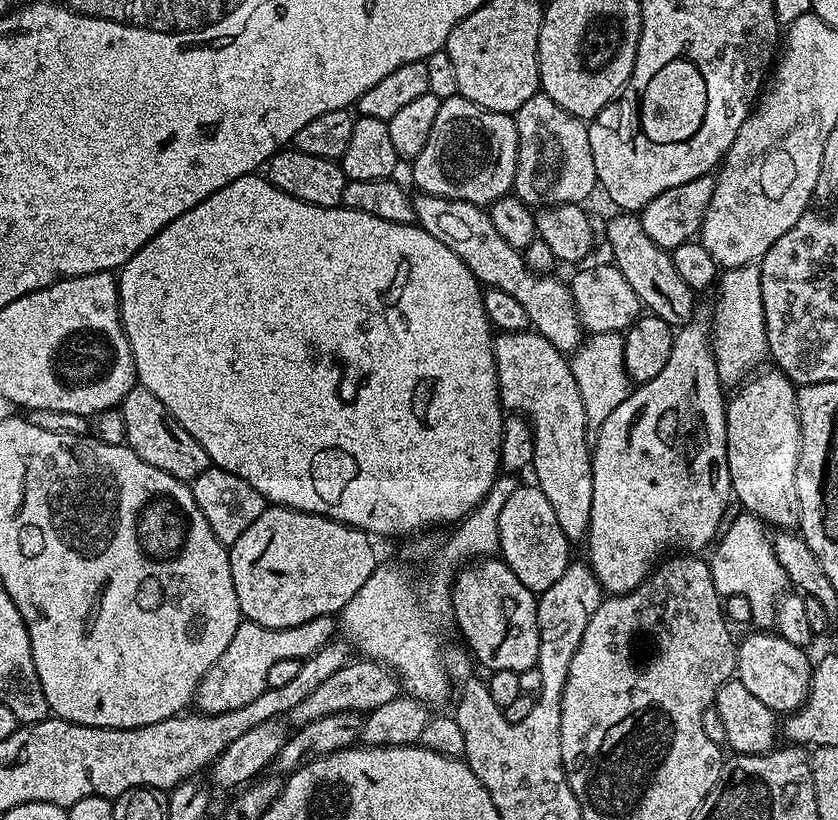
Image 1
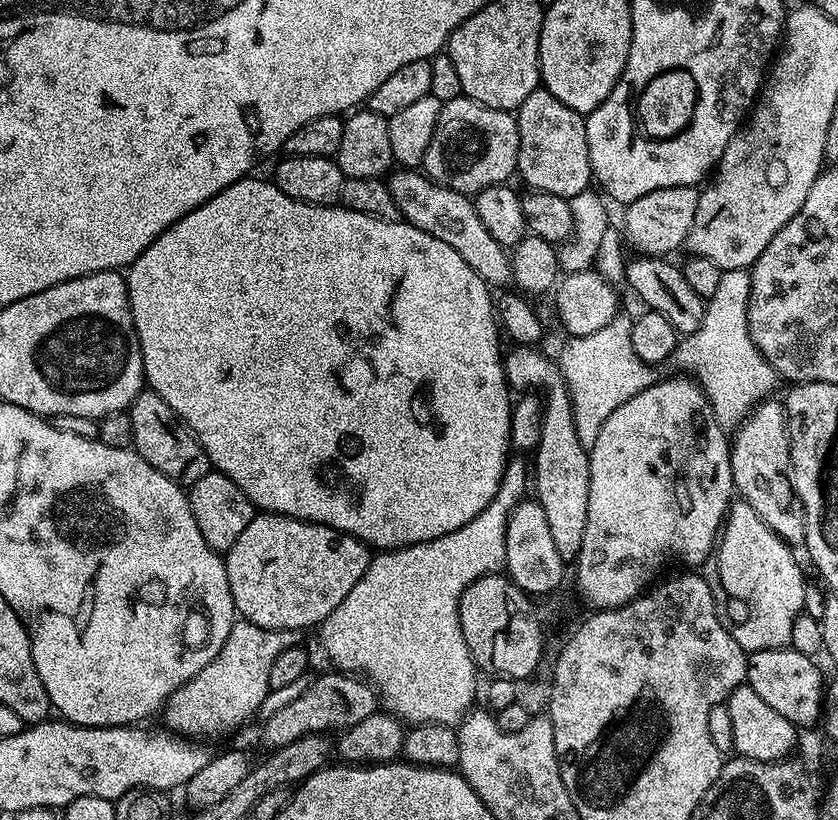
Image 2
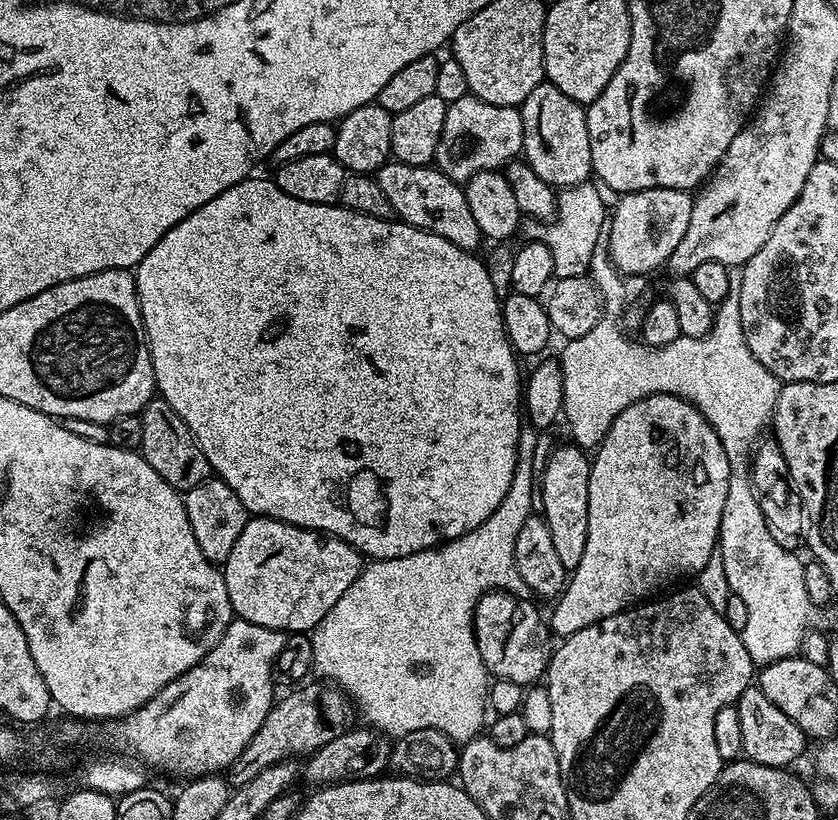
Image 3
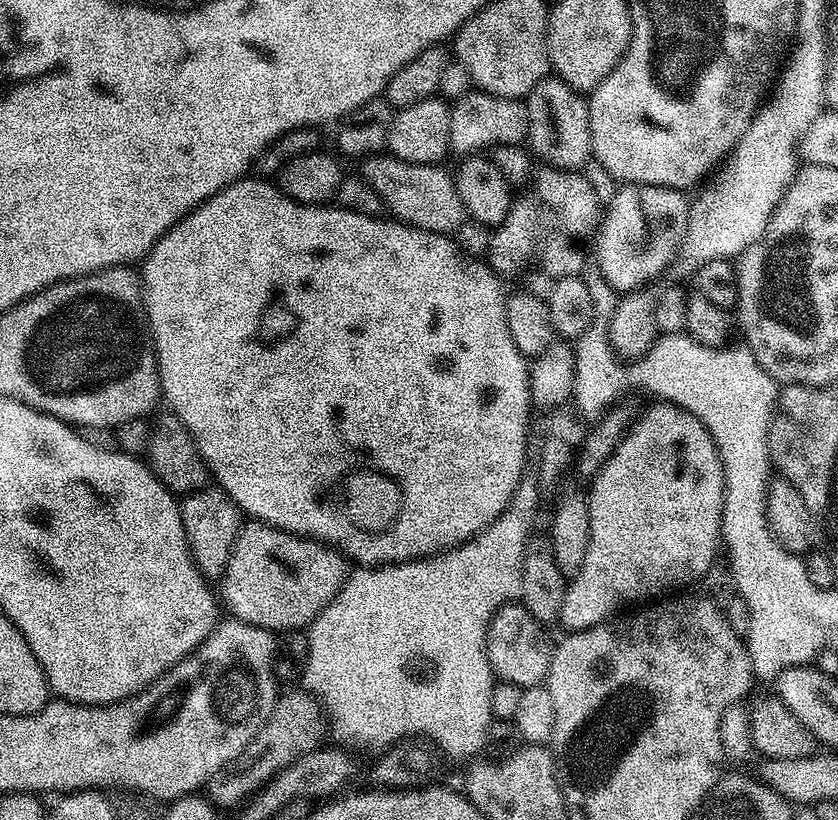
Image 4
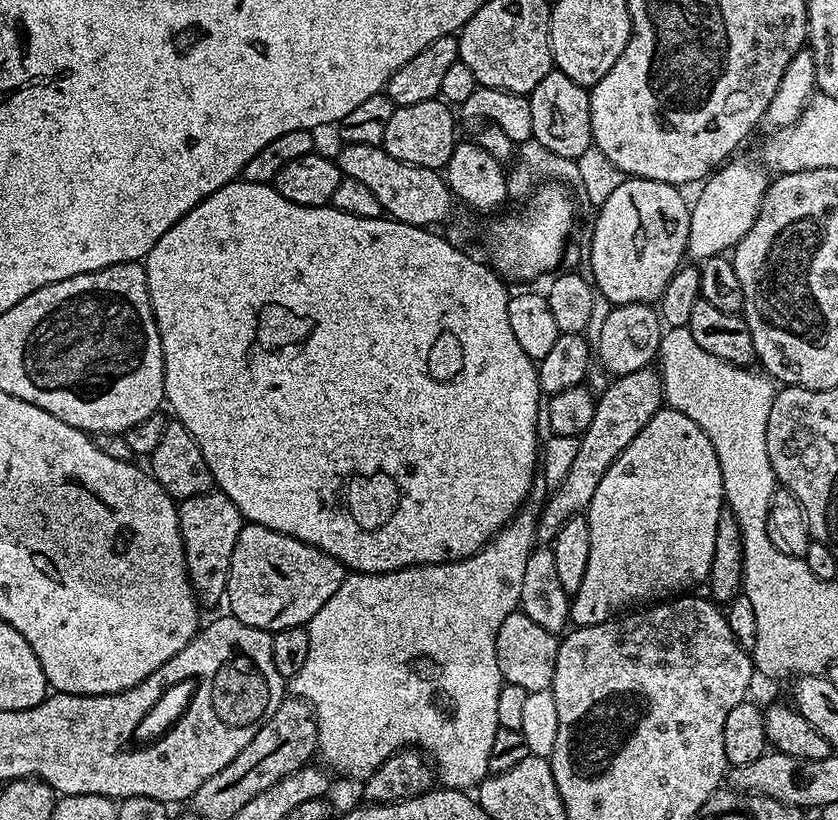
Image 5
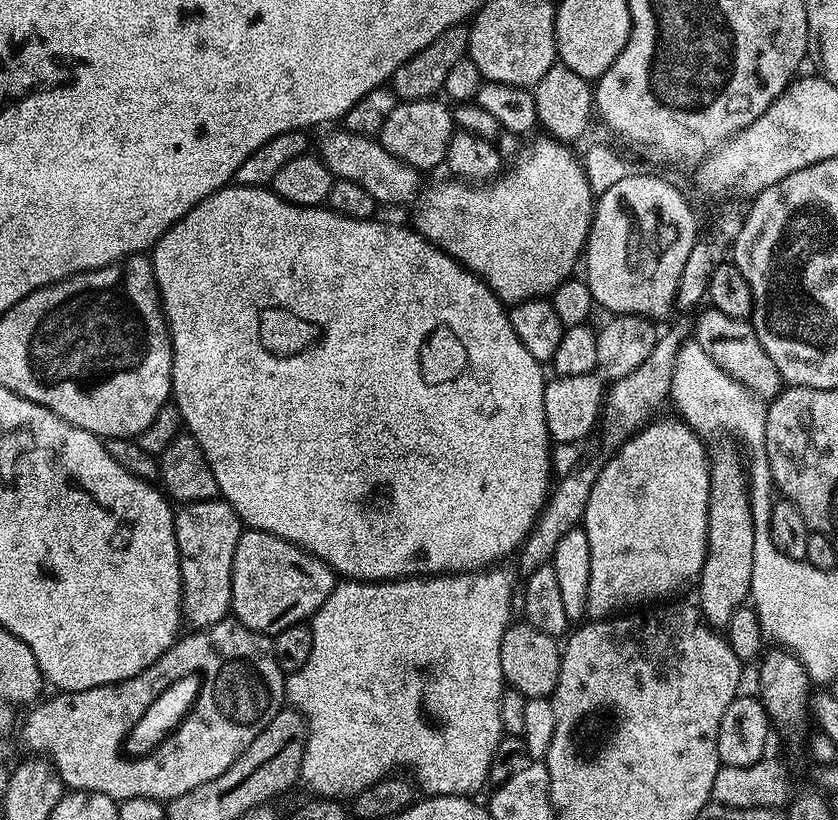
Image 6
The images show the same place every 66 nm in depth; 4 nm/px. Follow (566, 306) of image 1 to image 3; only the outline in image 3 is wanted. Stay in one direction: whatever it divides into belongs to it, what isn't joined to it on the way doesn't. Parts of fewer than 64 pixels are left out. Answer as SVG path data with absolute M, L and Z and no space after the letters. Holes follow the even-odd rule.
M392 158L374 175L378 186L382 186L382 194L386 194L393 213L403 223L412 224L416 228L427 228L460 248L476 250L482 244L478 222L474 222L474 214L470 214L470 205L466 203L463 187L446 178L446 174L442 174L439 168L410 166Z

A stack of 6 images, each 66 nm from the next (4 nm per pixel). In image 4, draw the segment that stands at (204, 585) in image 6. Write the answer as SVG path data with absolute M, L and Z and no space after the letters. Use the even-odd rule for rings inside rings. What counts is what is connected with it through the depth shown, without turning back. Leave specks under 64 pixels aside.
M219 486L199 488L196 492L187 493L179 501L182 514L182 526L186 530L188 545L192 551L194 562L204 579L216 582L221 579L230 562L230 554L234 542L238 538L242 527L242 513L240 507Z

